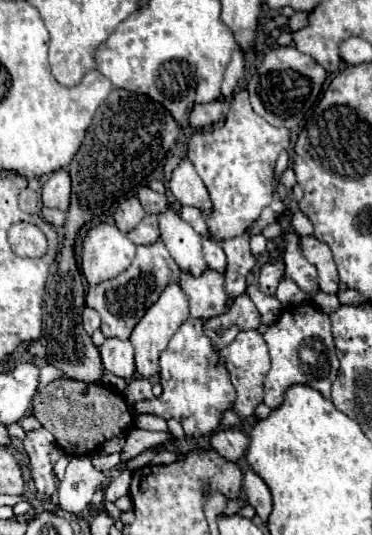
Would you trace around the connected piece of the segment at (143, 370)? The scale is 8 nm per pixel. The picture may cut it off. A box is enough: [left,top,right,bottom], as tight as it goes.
[131,285,189,379]

